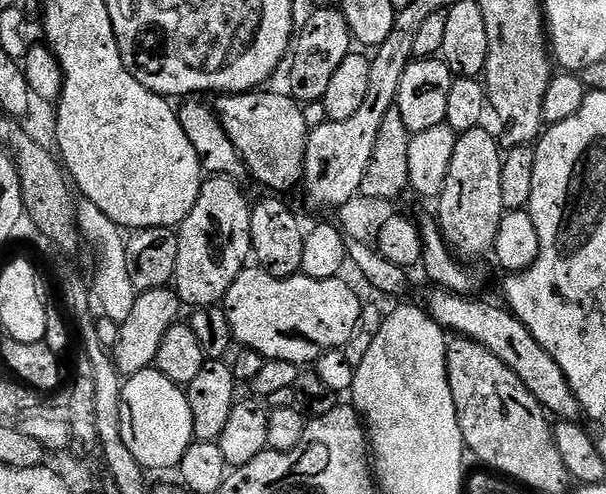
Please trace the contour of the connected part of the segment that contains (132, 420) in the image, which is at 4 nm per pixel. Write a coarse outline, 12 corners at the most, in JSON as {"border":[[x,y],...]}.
{"border":[[154,367],[122,382],[125,445],[174,470],[195,440],[186,392]]}

